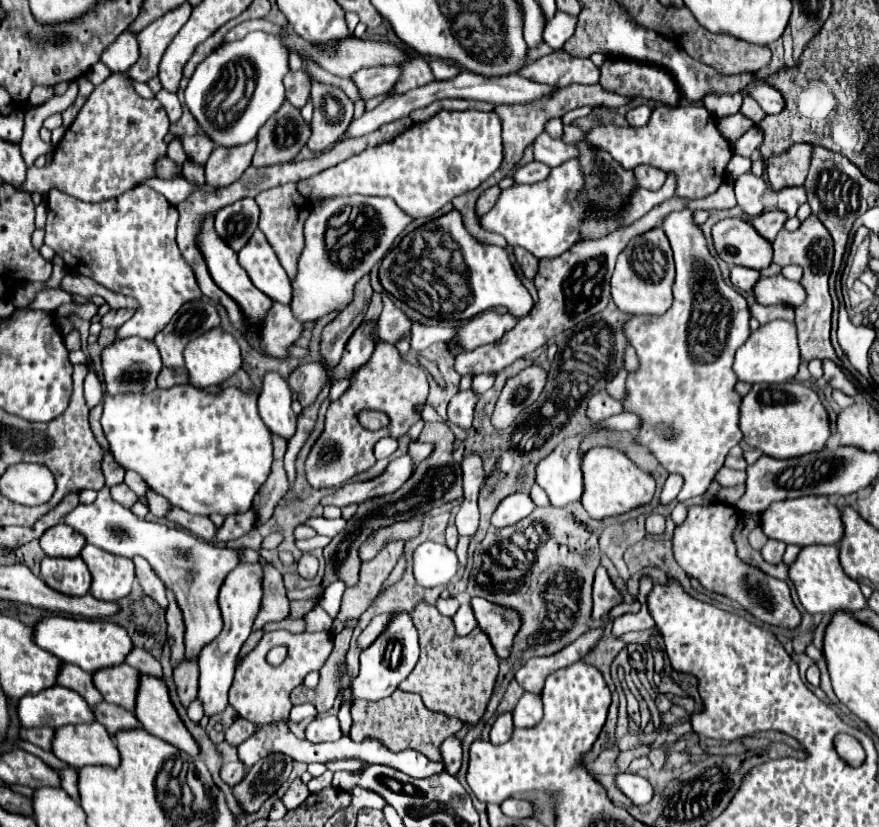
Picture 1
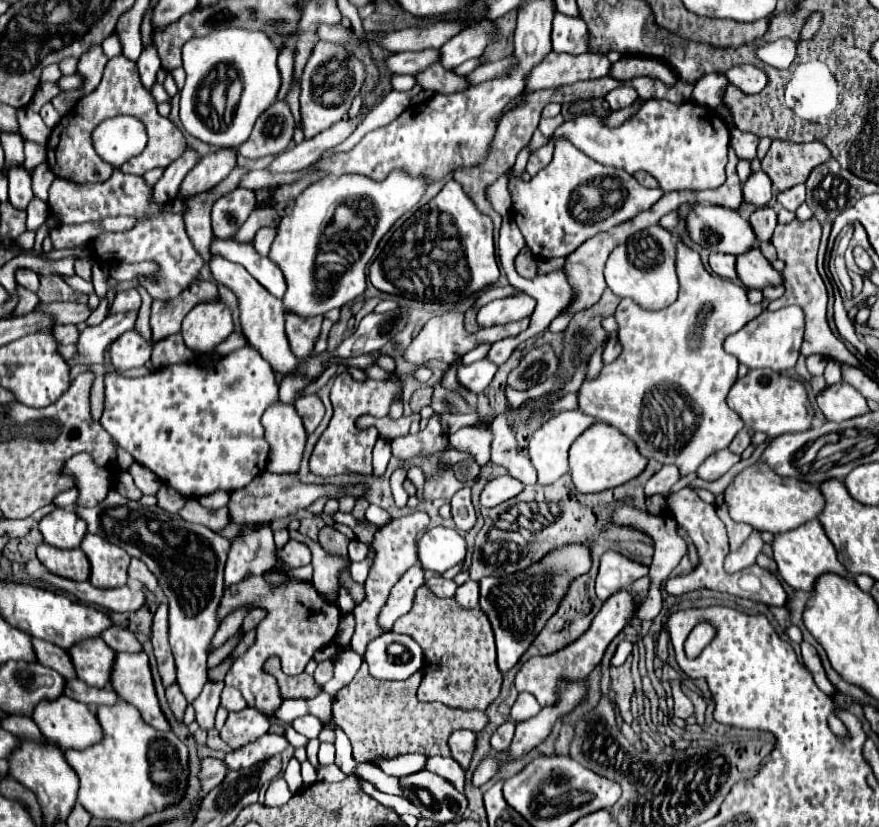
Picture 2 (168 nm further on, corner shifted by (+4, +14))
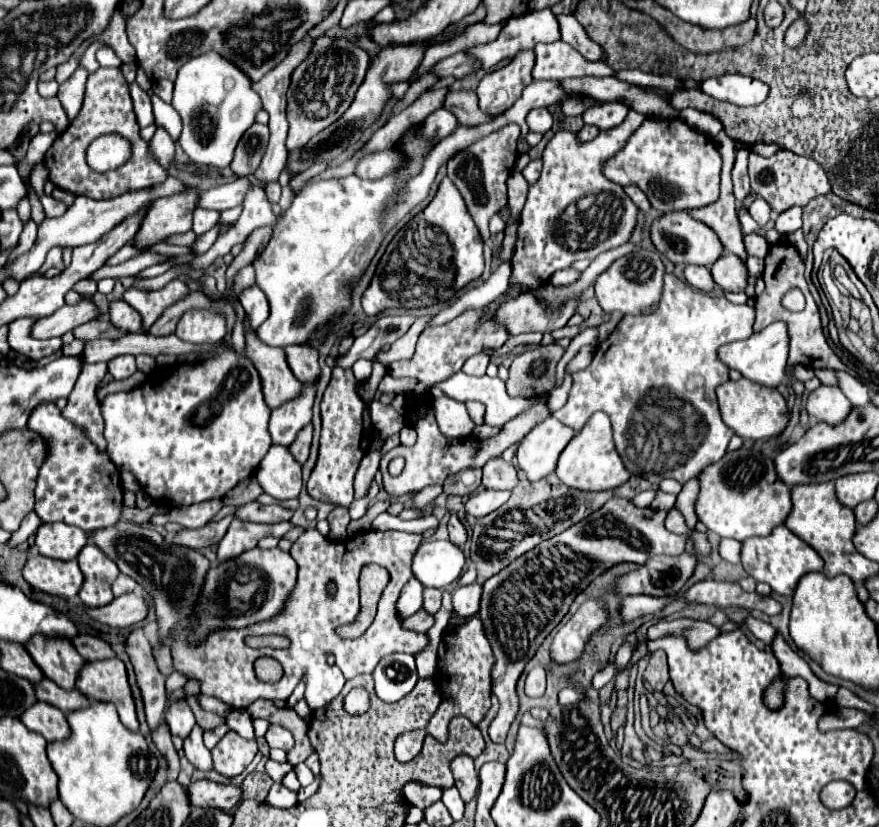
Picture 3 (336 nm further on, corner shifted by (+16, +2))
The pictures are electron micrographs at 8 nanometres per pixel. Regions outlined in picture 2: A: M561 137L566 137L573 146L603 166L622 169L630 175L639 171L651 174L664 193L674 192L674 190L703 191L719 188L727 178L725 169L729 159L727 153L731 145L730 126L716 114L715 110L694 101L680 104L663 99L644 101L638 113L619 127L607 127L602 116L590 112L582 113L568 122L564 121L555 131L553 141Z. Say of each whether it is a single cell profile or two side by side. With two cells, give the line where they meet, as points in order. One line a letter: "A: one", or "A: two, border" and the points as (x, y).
A: one

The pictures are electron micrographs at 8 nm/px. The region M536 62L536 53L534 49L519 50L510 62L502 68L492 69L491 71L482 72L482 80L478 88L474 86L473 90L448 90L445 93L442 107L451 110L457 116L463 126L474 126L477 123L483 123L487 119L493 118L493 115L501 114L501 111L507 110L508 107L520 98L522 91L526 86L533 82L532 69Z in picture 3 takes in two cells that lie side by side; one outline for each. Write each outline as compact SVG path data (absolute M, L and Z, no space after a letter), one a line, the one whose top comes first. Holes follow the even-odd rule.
M534 49L519 50L502 68L482 72L478 88L474 86L479 110L498 115L520 98L526 86L533 82L532 69L536 62Z
M449 89L445 93L442 107L451 110L463 126L474 126L493 118L493 115L483 114L479 110L474 89L471 91L458 90L458 92Z

